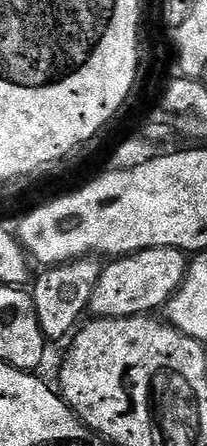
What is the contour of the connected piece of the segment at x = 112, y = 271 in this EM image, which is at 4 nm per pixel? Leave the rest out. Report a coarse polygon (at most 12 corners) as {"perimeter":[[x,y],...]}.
{"perimeter":[[181,249],[109,262],[89,312],[98,319],[161,310],[186,278]]}

